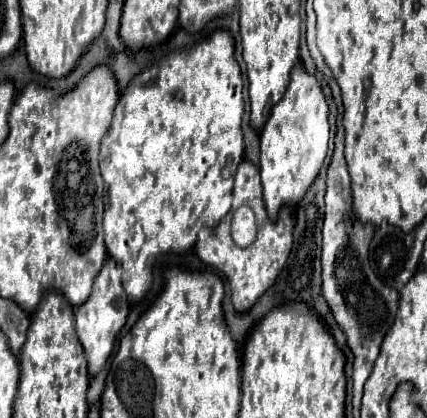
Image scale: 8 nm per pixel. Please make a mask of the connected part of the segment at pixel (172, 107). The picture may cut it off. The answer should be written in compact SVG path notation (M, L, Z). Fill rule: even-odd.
M215 31L205 43L169 53L165 61L143 71L121 93L113 125L101 143L101 175L107 187L103 229L107 253L123 271L123 287L131 303L139 303L149 293L159 255L189 251L211 213L229 213L233 177L223 177L223 173L229 165L227 175L233 175L243 161L241 89L233 39L227 31Z

